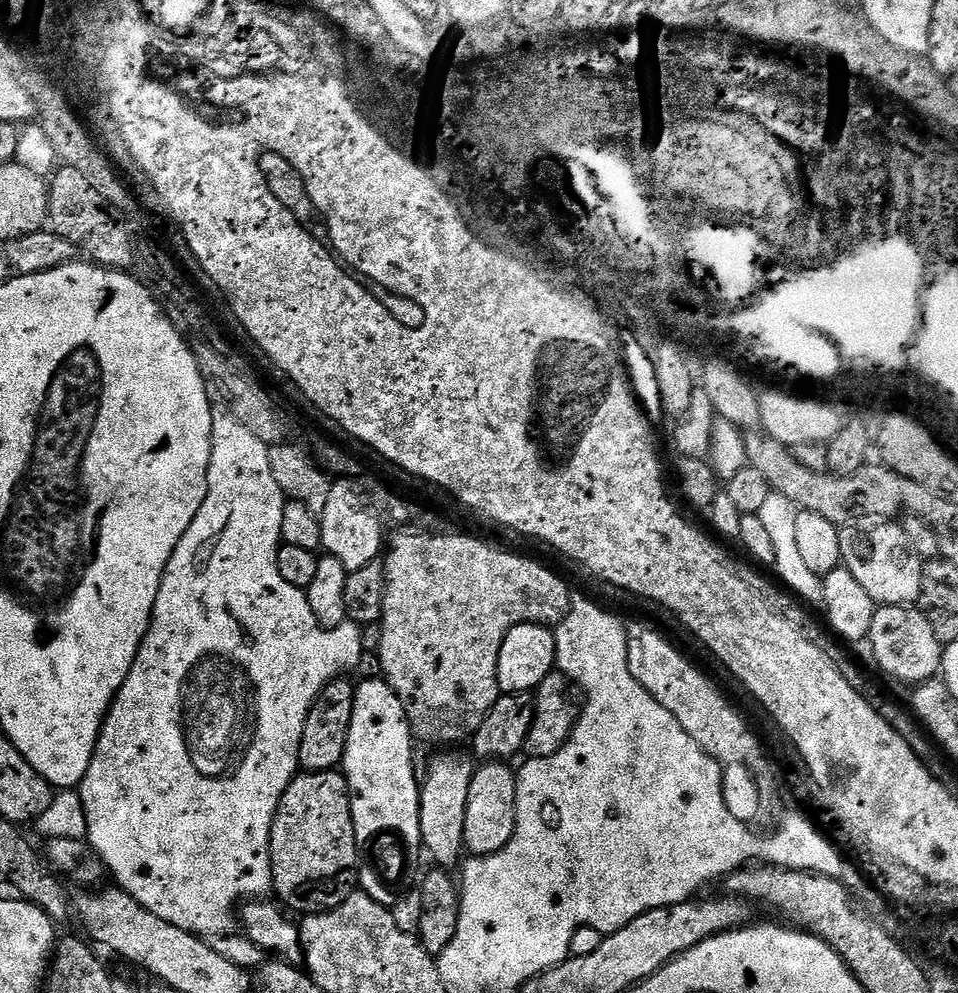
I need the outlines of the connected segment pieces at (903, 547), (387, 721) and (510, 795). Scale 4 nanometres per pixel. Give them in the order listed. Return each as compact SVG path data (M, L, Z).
M876 522L871 526L840 528L840 559L843 567L858 578L866 594L877 606L886 604L915 605L921 599L922 570L925 561L915 553L906 530L896 522Z
M383 678L361 679L356 684L354 714L350 722L350 734L342 765L352 795L356 840L372 836L372 828L380 828L380 824L400 824L400 828L404 828L404 836L408 836L408 844L412 844L412 848L422 848L419 820L421 785L418 783L418 778L416 782L416 768L412 765L412 744L414 745L412 725L408 722L408 715L398 694L394 694L394 690Z
M484 762L475 769L473 780L470 782L469 798L466 799L466 818L465 818L465 836L464 847L471 855L489 856L510 838L514 838L514 826L516 825L516 772L508 769L509 765L504 762Z

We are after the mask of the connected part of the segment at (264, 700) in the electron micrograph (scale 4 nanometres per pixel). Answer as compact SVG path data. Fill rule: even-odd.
M217 407L212 414L212 453L208 467L208 489L202 502L202 510L198 510L194 522L190 522L190 530L182 534L182 542L178 542L162 574L148 633L138 650L138 658L134 658L134 666L130 666L126 682L122 682L110 706L108 717L100 726L100 737L92 755L90 770L86 770L84 780L78 785L82 806L86 810L87 843L100 855L105 869L111 875L112 872L116 875L115 883L142 906L146 906L150 914L158 914L162 922L170 922L170 926L178 926L201 938L224 936L235 928L237 931L238 905L253 898L267 897L267 892L273 891L270 862L272 819L278 810L282 794L286 794L286 786L290 786L290 782L298 774L298 746L302 742L306 718L312 704L319 698L320 691L341 674L352 672L366 649L364 636L360 633L363 632L361 625L345 622L337 628L323 628L318 618L314 618L314 610L310 610L305 589L290 586L290 582L286 582L286 578L278 574L278 550L282 543L280 535L285 503L284 491L280 489L278 482L274 482L274 470L270 470L269 445L264 444L262 438L250 434L250 430L246 430L246 426L242 426L242 422L234 418L234 414L230 414L225 408ZM180 716L216 716L216 744L251 743L254 750L252 756L248 756L248 764L240 768L240 776L232 776L232 780L200 780L196 772L191 772L188 755L182 754Z

